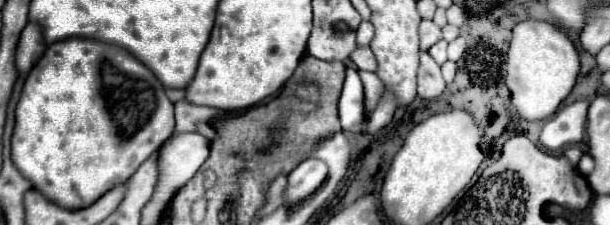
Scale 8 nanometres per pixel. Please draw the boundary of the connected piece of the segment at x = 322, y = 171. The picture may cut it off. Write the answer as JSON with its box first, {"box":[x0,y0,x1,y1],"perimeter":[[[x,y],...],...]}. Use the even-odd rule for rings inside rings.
{"box":[284,159,328,207],"perimeter":[[[304,159],[288,175],[288,187],[286,187],[286,195],[284,195],[284,205],[292,207],[298,201],[312,195],[322,185],[322,181],[326,179],[326,173],[328,173],[326,163],[322,163],[318,159]]]}

